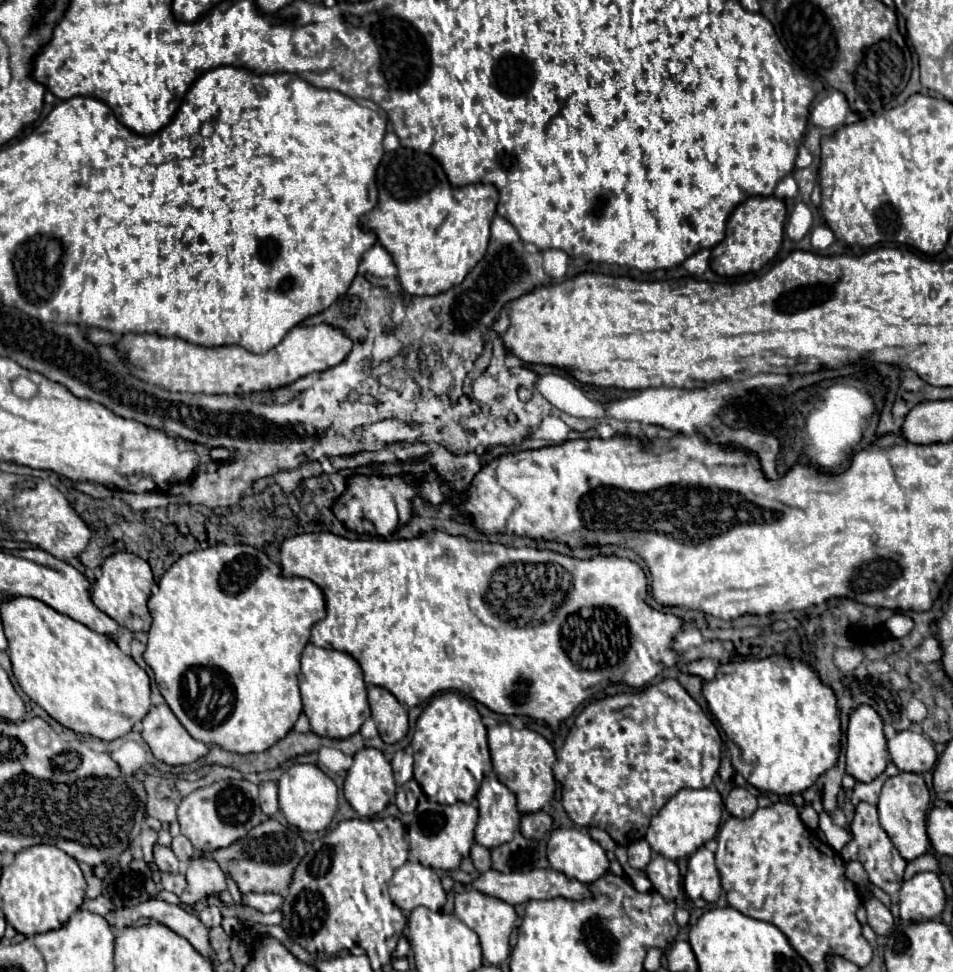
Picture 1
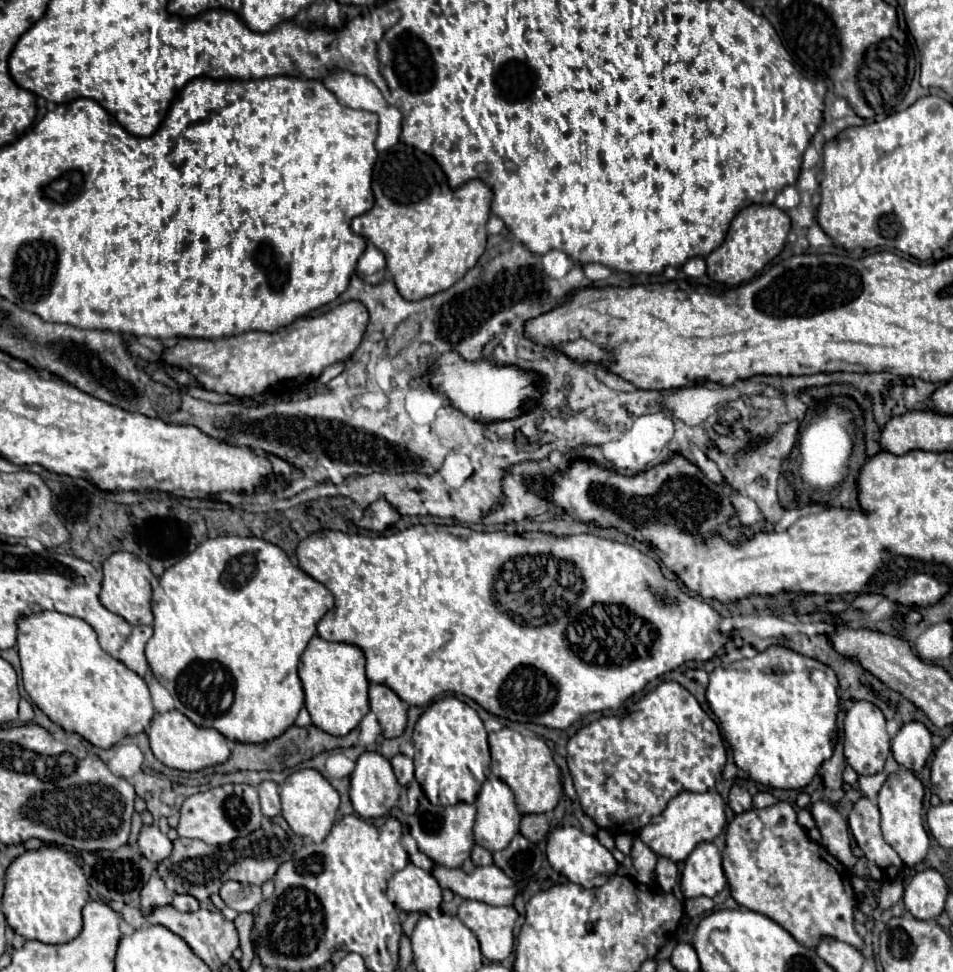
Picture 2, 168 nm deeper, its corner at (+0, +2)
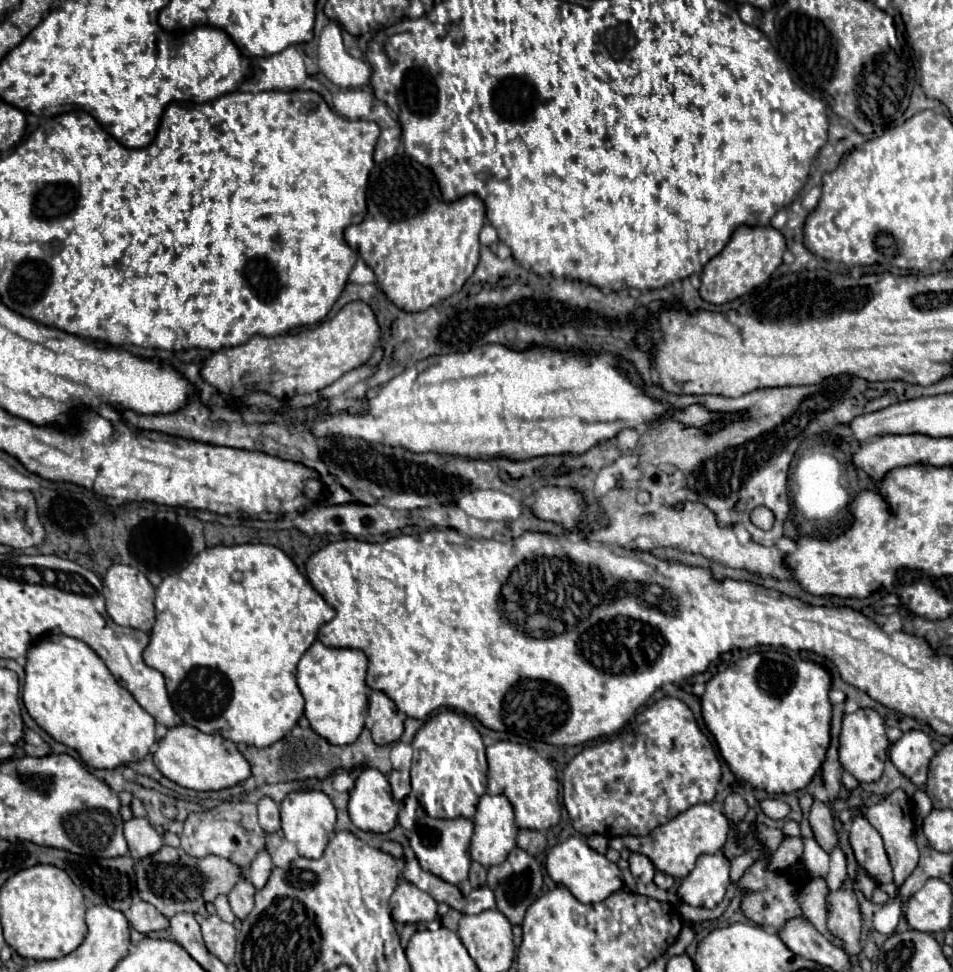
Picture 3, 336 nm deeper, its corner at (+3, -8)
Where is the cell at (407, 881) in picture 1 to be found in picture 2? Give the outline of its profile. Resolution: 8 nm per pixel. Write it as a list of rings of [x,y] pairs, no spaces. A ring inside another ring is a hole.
[[[412,862],[396,872],[388,882],[388,898],[406,912],[426,912],[434,914],[442,904],[442,888],[438,880],[414,866]]]

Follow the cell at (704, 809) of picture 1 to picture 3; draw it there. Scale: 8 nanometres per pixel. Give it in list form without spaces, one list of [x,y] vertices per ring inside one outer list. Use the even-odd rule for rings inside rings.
[[[697,804],[691,806],[687,812],[679,814],[677,818],[669,820],[667,824],[655,828],[649,832],[647,838],[641,836],[625,836],[625,838],[613,838],[611,848],[621,850],[629,848],[631,852],[645,854],[657,870],[667,872],[673,878],[685,878],[693,868],[701,854],[715,854],[723,848],[729,834],[729,820],[717,812],[711,804]]]

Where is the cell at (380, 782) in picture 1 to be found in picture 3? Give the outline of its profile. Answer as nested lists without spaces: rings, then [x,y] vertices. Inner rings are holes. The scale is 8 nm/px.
[[[365,768],[349,798],[351,822],[365,830],[385,834],[397,824],[397,804],[385,774],[375,768]]]

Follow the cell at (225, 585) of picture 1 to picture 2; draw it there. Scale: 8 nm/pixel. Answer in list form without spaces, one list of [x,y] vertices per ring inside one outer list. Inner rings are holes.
[[[220,536],[214,540],[206,540],[192,554],[188,554],[186,558],[176,562],[172,568],[168,568],[164,572],[164,576],[160,578],[160,588],[152,594],[154,634],[146,644],[148,666],[154,674],[154,678],[162,686],[166,686],[170,690],[170,694],[174,696],[174,708],[178,712],[182,712],[186,718],[190,718],[196,726],[214,728],[228,740],[236,740],[236,742],[244,742],[244,744],[262,744],[262,742],[282,736],[286,732],[286,728],[290,728],[294,724],[300,708],[304,706],[304,690],[302,690],[302,682],[298,678],[298,662],[300,662],[300,656],[302,656],[308,640],[316,634],[316,624],[322,620],[322,616],[332,606],[334,606],[334,598],[332,598],[330,590],[324,584],[310,578],[308,574],[304,574],[300,568],[296,568],[278,546],[264,542],[260,538],[254,538],[254,536],[250,536],[250,538]]]

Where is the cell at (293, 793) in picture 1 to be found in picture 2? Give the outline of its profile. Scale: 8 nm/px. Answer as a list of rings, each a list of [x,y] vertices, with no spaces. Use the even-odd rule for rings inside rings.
[[[304,768],[292,772],[280,786],[280,798],[282,798],[282,816],[298,836],[310,838],[314,842],[322,842],[322,838],[326,838],[326,834],[334,824],[340,798],[338,792],[318,770]]]

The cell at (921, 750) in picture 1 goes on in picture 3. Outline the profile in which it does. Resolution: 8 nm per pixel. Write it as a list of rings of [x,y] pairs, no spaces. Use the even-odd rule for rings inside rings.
[[[921,730],[905,732],[895,744],[891,744],[889,756],[897,770],[907,776],[915,786],[923,786],[927,780],[927,768],[935,750],[931,738]]]

